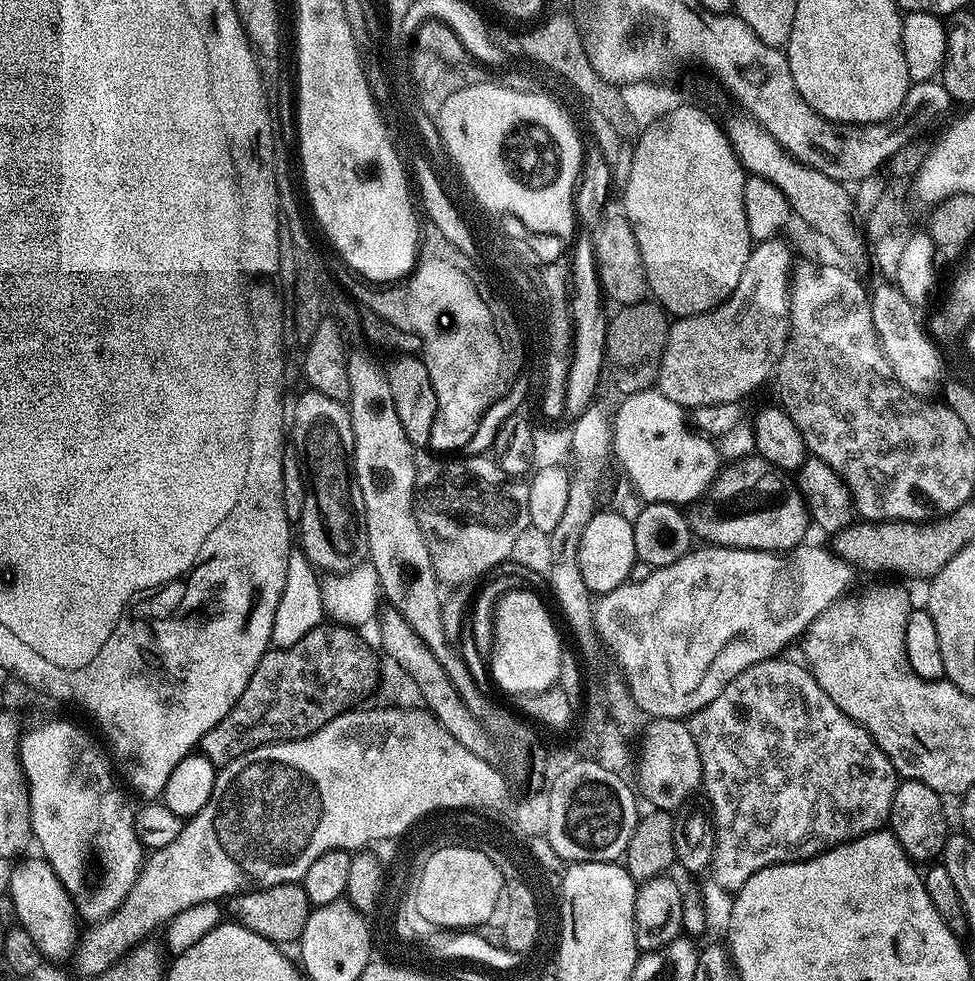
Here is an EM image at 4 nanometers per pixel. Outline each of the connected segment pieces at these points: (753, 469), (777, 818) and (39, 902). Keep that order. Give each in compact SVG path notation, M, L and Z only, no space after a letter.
M758 455L729 463L717 476L715 483L699 501L700 516L692 516L690 523L693 537L721 548L752 548L755 552L787 552L805 539L810 529L810 517L804 500L795 483L779 468Z
M784 659L763 660L742 670L742 674L738 674L738 678L734 678L734 682L730 682L730 686L726 686L726 690L722 690L722 694L714 698L714 702L702 706L702 710L698 710L686 720L690 734L698 746L698 754L702 758L704 774L702 792L703 795L708 795L707 807L710 809L710 818L714 823L716 841L716 853L712 859L710 876L716 879L716 884L720 888L729 888L729 890L741 888L751 876L758 874L758 870L775 864L792 864L796 860L809 860L854 838L879 832L888 824L888 816L892 813L898 777L890 758L886 758L886 754L861 724L842 714L842 710L838 710L838 706L830 702L830 694L826 694L826 690L818 686L818 682L803 663L795 664L792 660Z
M24 858L12 864L7 891L17 910L19 927L24 928L26 934L30 934L30 938L34 938L34 943L45 958L64 955L67 957L73 951L78 939L78 931L76 932L78 918L72 907L72 900L52 867L43 858L28 859Z

